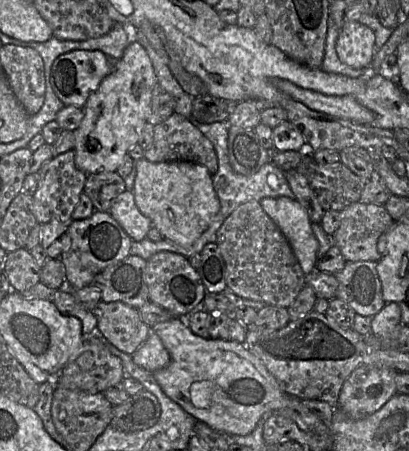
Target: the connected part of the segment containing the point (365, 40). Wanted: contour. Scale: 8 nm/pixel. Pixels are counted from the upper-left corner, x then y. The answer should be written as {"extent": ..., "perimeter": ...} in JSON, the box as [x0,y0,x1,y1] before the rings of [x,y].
{"extent":[335,21,375,69],"perimeter":[[[359,21],[347,22],[339,30],[335,47],[342,63],[355,69],[365,68],[374,58],[375,35]]]}

